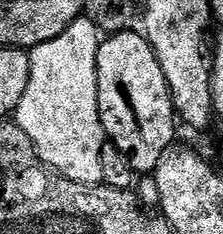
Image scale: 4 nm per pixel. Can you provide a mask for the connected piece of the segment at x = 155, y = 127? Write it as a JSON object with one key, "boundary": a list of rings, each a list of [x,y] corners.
{"boundary":[[[142,32],[113,33],[100,44],[97,51],[97,95],[106,140],[115,145],[117,151],[125,155],[125,159],[129,159],[136,174],[154,174],[167,150],[176,144],[177,114],[165,79],[165,71],[161,71],[161,63]]]}

